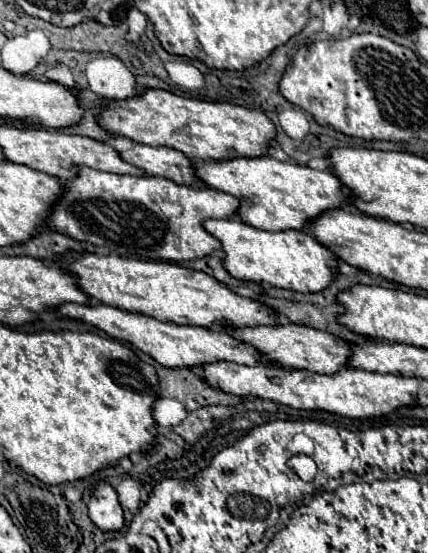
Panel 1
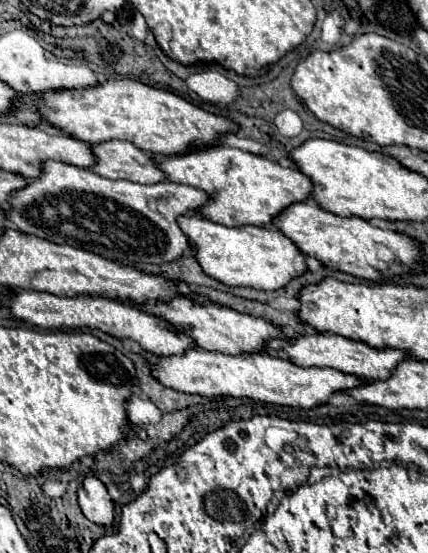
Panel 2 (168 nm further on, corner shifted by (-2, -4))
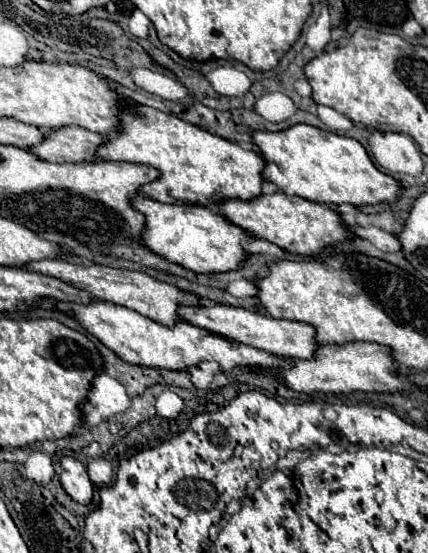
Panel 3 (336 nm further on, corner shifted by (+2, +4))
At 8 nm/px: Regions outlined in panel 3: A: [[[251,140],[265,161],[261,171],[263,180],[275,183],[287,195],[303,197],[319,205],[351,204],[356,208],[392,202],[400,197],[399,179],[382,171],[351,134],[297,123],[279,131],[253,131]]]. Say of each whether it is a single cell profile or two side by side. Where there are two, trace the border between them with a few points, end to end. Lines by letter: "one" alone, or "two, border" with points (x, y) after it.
A: one

